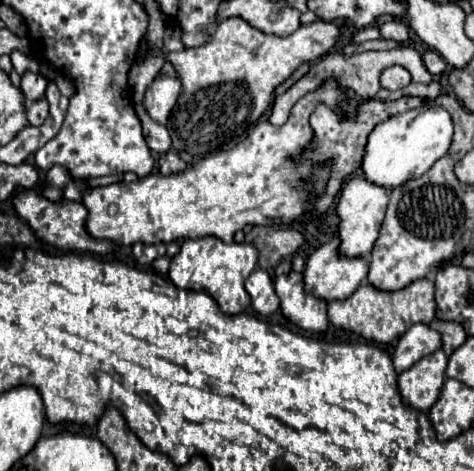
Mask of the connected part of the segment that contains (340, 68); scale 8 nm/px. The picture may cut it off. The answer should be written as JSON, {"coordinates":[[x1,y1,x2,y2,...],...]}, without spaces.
{"coordinates":[[397,48,397,50,385,50,385,52,355,52,351,56,345,56,343,52,333,52,333,54,327,54,323,58,319,58,311,70,301,78,297,80,285,94,281,96,275,96,275,102,273,102,273,110,271,110,271,116,269,116,269,122,275,124,275,126,281,126,285,124,285,120,289,118,291,108,295,106,295,102,299,98,303,98,305,94,317,90,329,76,337,76,337,80,341,80,341,84,345,84,345,88,351,88,355,90,361,98,373,98,377,92,379,92,379,76,385,68,393,66,393,64,399,64,403,68,407,68,413,76,413,82,423,82,423,84,429,84,433,78,429,74,429,70,425,68,423,64,423,58,417,50,413,48]]}

